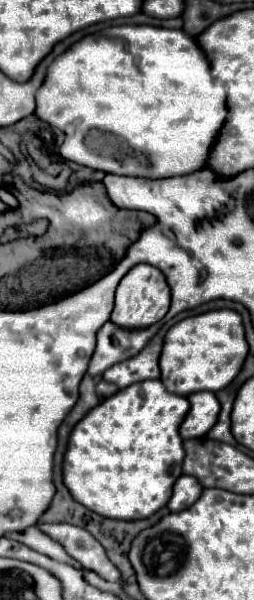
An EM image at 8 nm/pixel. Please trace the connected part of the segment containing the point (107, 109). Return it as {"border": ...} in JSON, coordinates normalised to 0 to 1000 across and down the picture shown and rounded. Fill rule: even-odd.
{"border":[[[594,42],[429,45],[335,58],[217,95],[146,152],[138,192],[256,222],[248,262],[311,275],[453,292],[594,298],[736,292],[807,275],[823,242],[839,242],[894,195],[894,152],[854,135],[862,125],[823,115],[776,68],[713,48]]]}

